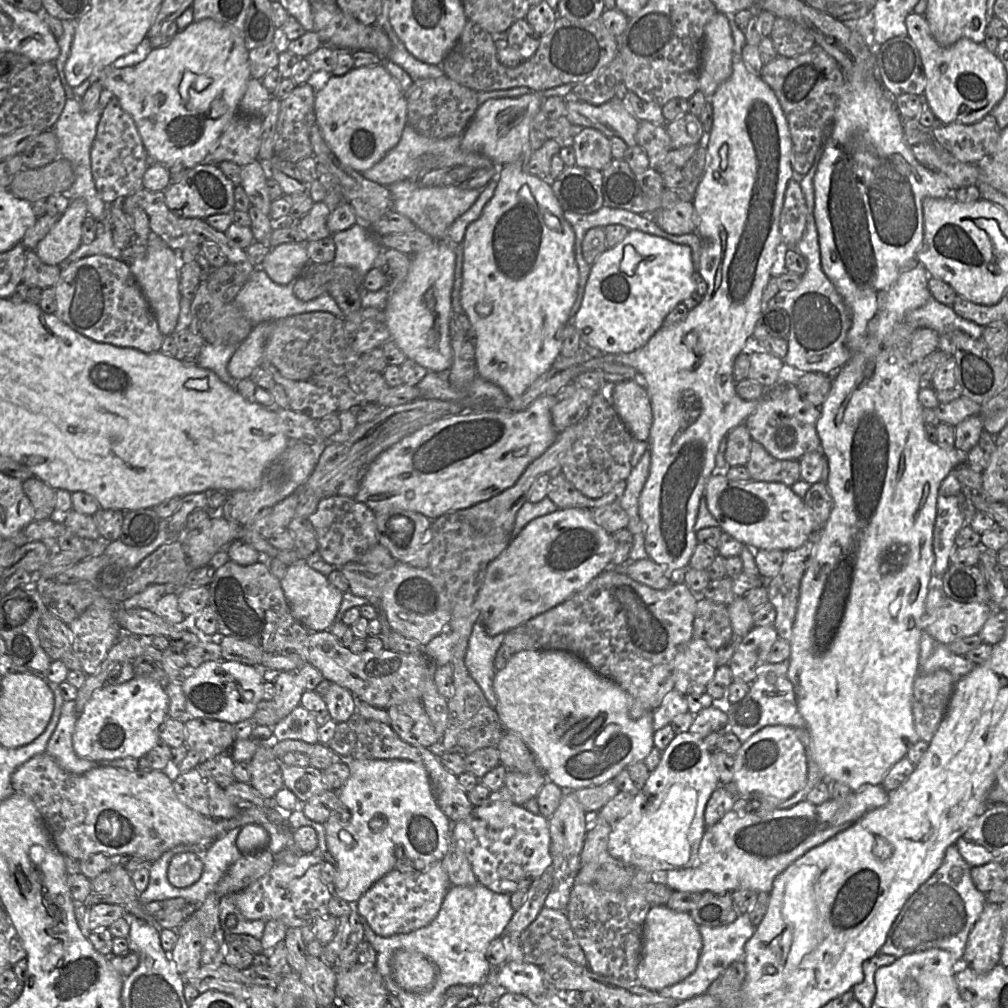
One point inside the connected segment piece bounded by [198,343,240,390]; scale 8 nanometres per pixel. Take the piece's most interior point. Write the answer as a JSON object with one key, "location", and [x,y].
{"location":[213,357]}

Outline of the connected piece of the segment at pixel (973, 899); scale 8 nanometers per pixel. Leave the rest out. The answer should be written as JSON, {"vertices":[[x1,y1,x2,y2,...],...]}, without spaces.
{"vertices":[[956,844,950,845,945,851,941,866,904,905,880,953,900,958,938,948,947,950,956,963,962,962,968,936,987,903,986,894,979,891,973,883,971,868]]}

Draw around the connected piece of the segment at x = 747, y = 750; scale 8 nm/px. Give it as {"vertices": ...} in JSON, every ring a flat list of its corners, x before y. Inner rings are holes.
{"vertices":[[769,725,758,732,756,732,754,735,752,735,747,741,745,741,740,749,736,752,734,755,734,778,733,778,733,784,734,784,734,793,739,798,743,799,750,799,754,798,752,800,758,800,761,803,761,807,757,809,757,811,770,811,775,807,778,807,780,804,782,804,784,801,791,798,793,795,798,793,800,790,804,788,808,780,808,759,806,754,806,748,804,747,803,743,799,740,799,738,796,735,795,728,790,726,784,726,784,725]]}

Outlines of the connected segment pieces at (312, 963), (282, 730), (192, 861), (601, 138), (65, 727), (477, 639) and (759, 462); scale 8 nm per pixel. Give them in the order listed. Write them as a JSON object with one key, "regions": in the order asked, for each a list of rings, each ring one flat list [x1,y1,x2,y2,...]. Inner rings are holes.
{"regions":[[[307,955,307,962,300,973,302,981,311,988,319,1007,332,1007,335,996,336,971,320,957]],[[301,704,272,727,273,742,301,740,317,743,319,725,314,716]],[[188,850,171,856,165,874,174,887,183,888,194,884,202,871,202,855,197,850]],[[583,127,573,139,576,164,604,170,612,160,610,138,593,127]],[[64,701,58,723,46,746,46,753,66,772,81,775,97,767,116,767,128,771,138,769,138,759,132,757,93,761,80,758,73,749,72,737,79,714,75,701]],[[481,620,475,623,466,653,466,667,482,689,488,704,495,709,497,697,493,688,496,674,494,659,497,651,503,645,506,633,491,636]],[[753,440,750,459,745,466,752,480,780,482,788,486,801,480,800,460,776,459,758,441]]]}

